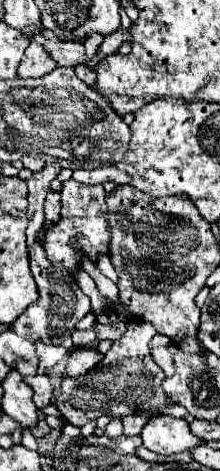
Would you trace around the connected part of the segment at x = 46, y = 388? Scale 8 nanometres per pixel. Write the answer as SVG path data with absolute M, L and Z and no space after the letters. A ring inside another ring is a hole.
M30 375L30 377L24 377L24 381L34 391L34 403L36 403L36 407L42 409L42 407L52 403L52 383L50 383L48 375Z

